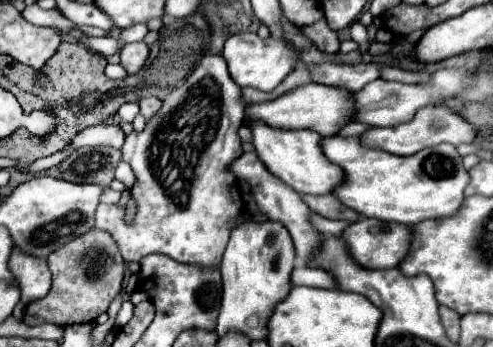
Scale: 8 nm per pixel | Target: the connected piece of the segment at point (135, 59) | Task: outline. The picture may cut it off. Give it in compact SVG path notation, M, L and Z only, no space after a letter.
M138 41L138 43L128 43L128 45L124 45L122 49L120 49L120 63L122 63L122 67L130 73L130 75L136 75L142 67L144 67L144 63L146 63L146 59L148 59L148 53L150 53L150 49L148 49L148 45L144 43L144 41Z

